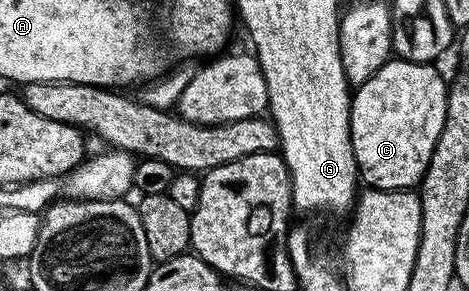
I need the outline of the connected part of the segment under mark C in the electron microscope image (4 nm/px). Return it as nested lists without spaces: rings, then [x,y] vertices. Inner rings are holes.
[[[390,59],[365,83],[356,86],[349,103],[349,130],[360,180],[366,186],[390,191],[409,191],[420,186],[429,166],[435,143],[443,131],[449,91],[438,66]]]

